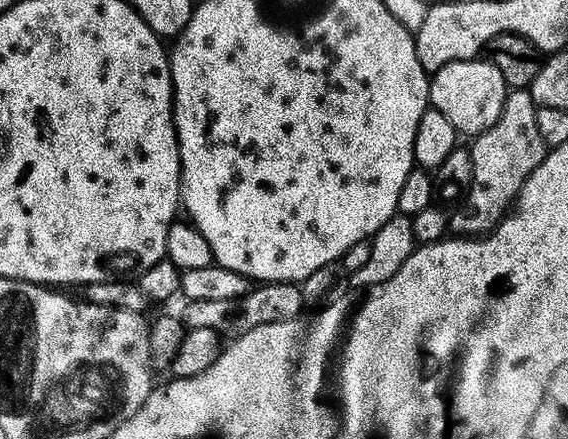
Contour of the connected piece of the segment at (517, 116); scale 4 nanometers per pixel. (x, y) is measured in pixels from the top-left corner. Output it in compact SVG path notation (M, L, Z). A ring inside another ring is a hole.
M528 89L510 90L505 96L505 105L499 121L491 125L482 135L472 140L469 152L471 165L475 165L475 181L471 181L471 193L462 206L456 208L449 217L449 229L457 237L481 237L498 227L505 218L512 204L517 201L517 194L523 189L527 177L545 160L547 148L543 141L543 133L539 131L537 120L537 104Z

